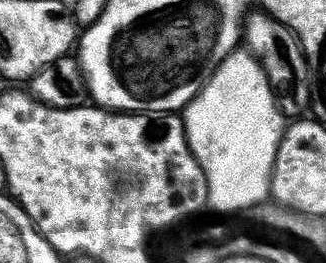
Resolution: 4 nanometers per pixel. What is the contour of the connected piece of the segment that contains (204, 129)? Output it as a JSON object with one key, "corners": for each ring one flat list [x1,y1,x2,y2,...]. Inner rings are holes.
{"corners":[[243,49,230,55,186,107,185,122,195,159,202,160,207,172,211,172,211,190,219,207,242,207,271,192,271,174,283,139,285,116,254,55]]}

